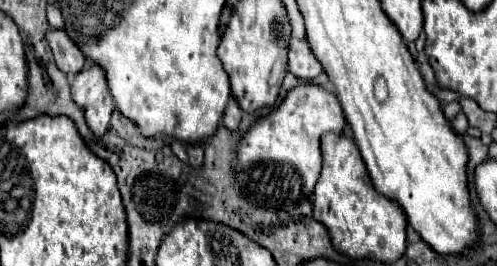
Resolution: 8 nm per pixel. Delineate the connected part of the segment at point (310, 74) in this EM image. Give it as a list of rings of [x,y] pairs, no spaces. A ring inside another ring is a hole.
[[[299,38],[289,40],[289,62],[287,62],[287,66],[289,66],[289,72],[301,80],[311,80],[323,72],[321,64],[315,58],[315,54],[311,52],[307,40],[299,40]]]

